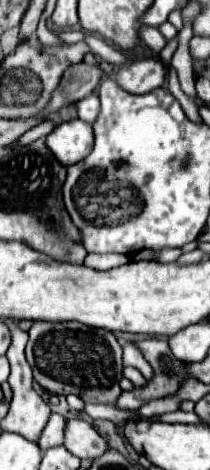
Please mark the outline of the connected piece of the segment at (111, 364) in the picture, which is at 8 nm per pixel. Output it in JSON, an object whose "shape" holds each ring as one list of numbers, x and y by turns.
{"shape":[[35,321,29,329,25,357,33,369,33,379,53,395,75,393,85,403,115,403,115,397,121,393,121,345,105,329,93,329,77,321]]}

